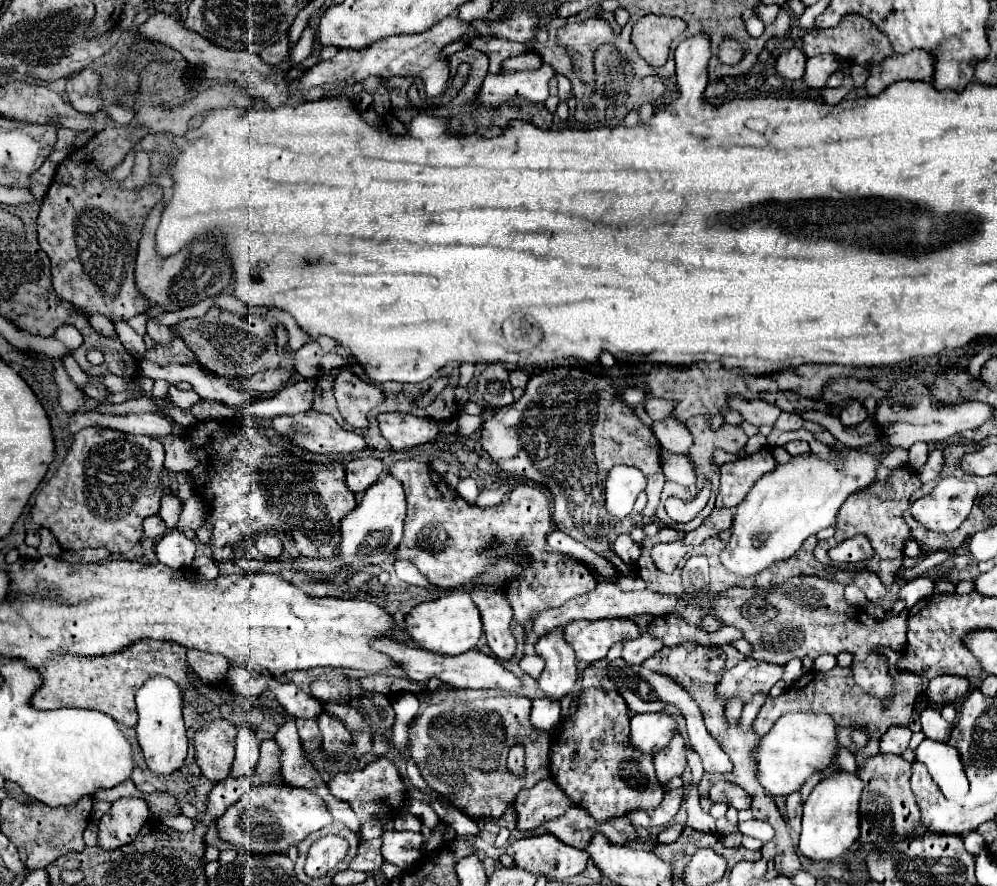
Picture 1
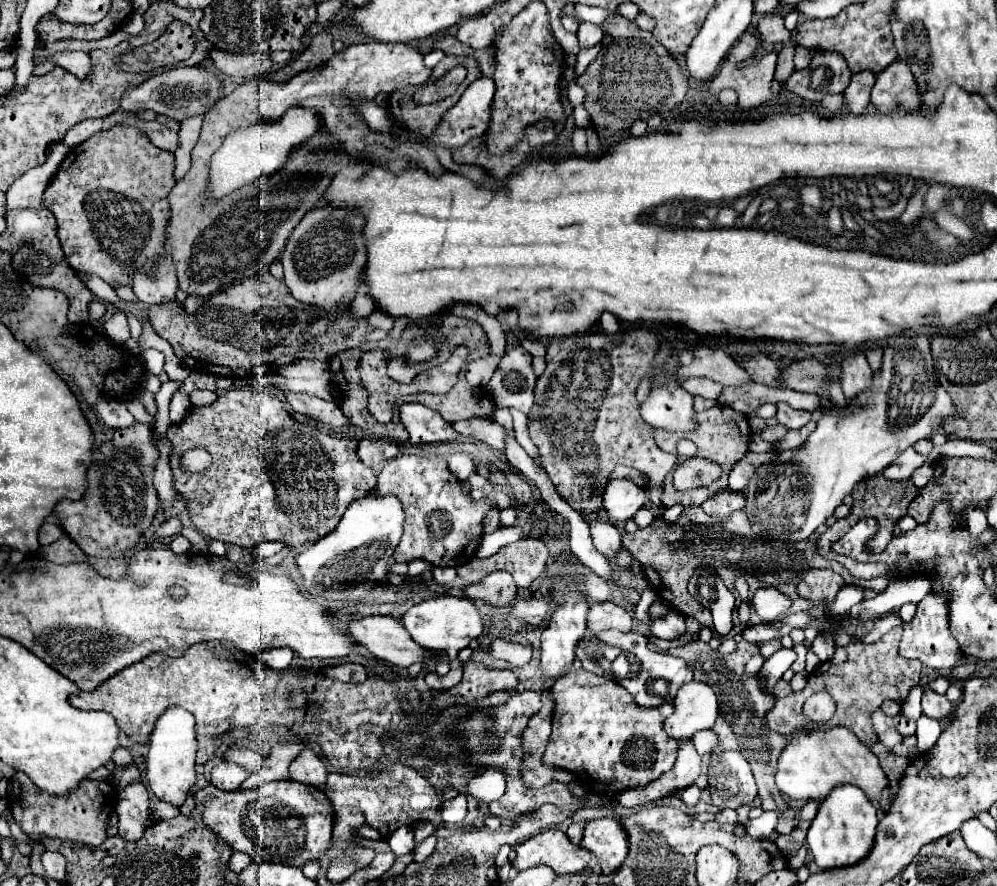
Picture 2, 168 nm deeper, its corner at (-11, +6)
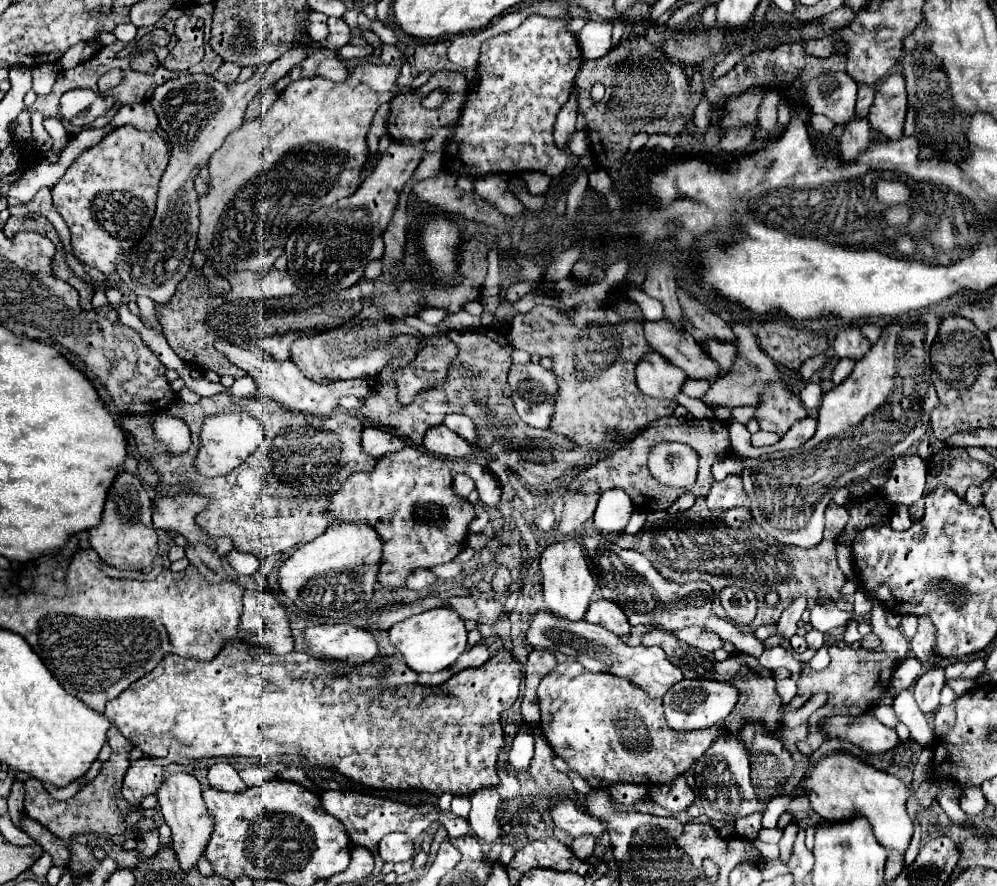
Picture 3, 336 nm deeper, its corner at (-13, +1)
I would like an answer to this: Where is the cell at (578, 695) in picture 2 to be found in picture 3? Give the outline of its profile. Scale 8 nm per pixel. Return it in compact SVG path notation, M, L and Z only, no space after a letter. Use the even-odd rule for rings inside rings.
M563 662L537 688L541 732L553 752L581 774L591 788L609 788L617 782L657 784L685 772L705 754L723 732L723 722L709 730L675 732L667 726L661 700L647 698L627 680L613 674L593 674L579 662Z

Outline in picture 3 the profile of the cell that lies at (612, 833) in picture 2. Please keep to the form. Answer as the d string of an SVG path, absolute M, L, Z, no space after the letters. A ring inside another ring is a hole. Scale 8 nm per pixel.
M557 800L551 806L551 818L553 818L555 826L569 832L573 838L593 836L593 838L597 838L595 842L601 844L601 836L605 832L603 824L597 818L593 818L585 812L579 812L571 800Z

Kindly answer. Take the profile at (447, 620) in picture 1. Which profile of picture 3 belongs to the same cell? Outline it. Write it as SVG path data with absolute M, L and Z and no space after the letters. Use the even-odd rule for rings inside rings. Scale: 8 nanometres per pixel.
M433 608L415 616L409 616L407 620L395 624L389 630L389 636L393 638L393 644L403 654L409 668L417 674L421 672L439 672L443 668L449 668L467 648L467 628L465 620L449 608Z

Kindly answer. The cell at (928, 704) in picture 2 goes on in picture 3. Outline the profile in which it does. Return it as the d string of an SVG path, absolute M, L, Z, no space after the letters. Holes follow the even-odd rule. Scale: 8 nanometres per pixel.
M933 668L925 672L915 682L915 700L923 714L935 714L939 708L941 690L945 686L945 672L943 668Z

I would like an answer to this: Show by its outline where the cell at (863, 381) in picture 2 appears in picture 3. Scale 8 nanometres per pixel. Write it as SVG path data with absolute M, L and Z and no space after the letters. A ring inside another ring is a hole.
M857 328L839 332L833 342L833 350L835 350L837 358L851 358L855 362L859 362L869 348L871 346L869 346L867 338Z

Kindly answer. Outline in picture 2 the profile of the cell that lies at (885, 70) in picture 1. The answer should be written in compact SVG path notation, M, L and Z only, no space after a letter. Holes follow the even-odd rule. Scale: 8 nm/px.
M895 61L877 75L871 103L879 113L891 113L895 109L915 111L919 107L921 95L905 61Z

